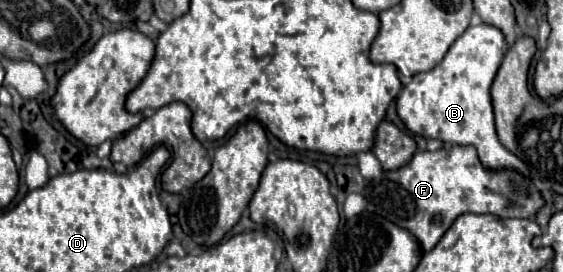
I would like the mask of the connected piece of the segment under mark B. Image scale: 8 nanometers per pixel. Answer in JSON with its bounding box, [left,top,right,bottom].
[396,25,528,173]

